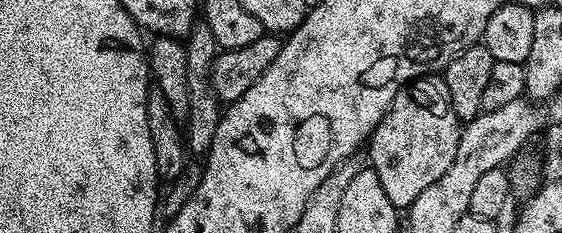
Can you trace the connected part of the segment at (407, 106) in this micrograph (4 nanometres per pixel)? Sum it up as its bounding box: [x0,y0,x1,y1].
[367,78,461,209]

